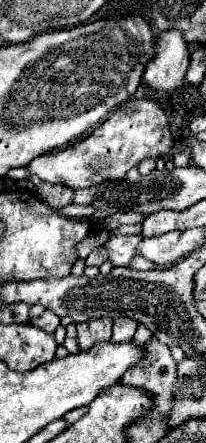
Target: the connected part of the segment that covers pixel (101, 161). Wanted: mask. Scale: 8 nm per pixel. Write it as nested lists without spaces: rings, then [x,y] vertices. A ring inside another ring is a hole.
[[[146,98],[128,100],[120,104],[106,122],[102,122],[90,136],[66,148],[48,152],[32,160],[28,170],[40,180],[62,184],[70,188],[88,188],[104,180],[122,180],[130,168],[136,168],[146,158],[162,158],[174,148],[172,132],[166,124],[164,110]]]

